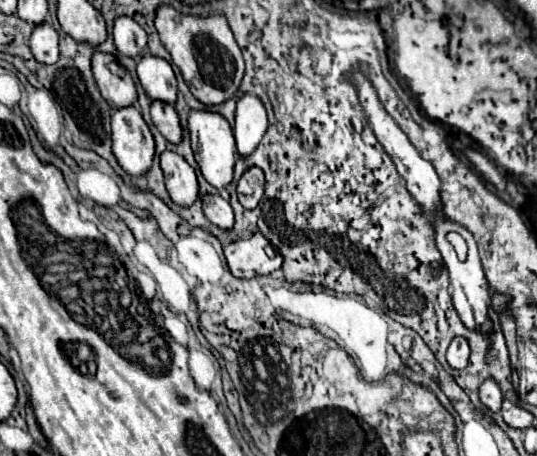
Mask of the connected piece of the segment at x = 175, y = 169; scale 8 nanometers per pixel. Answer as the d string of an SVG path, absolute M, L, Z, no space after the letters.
M164 151L160 165L166 177L166 189L176 205L190 207L198 199L198 181L194 169L176 153Z

